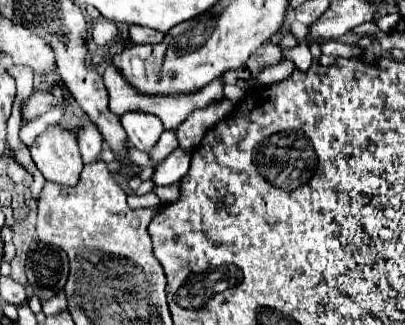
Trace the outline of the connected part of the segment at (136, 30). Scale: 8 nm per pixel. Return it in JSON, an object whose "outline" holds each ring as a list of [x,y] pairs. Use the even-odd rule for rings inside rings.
{"outline":[[[131,25],[129,27],[131,43],[139,43],[139,45],[143,45],[143,43],[161,43],[163,37],[165,37],[163,33],[153,31],[149,27],[141,27],[141,25]]]}

